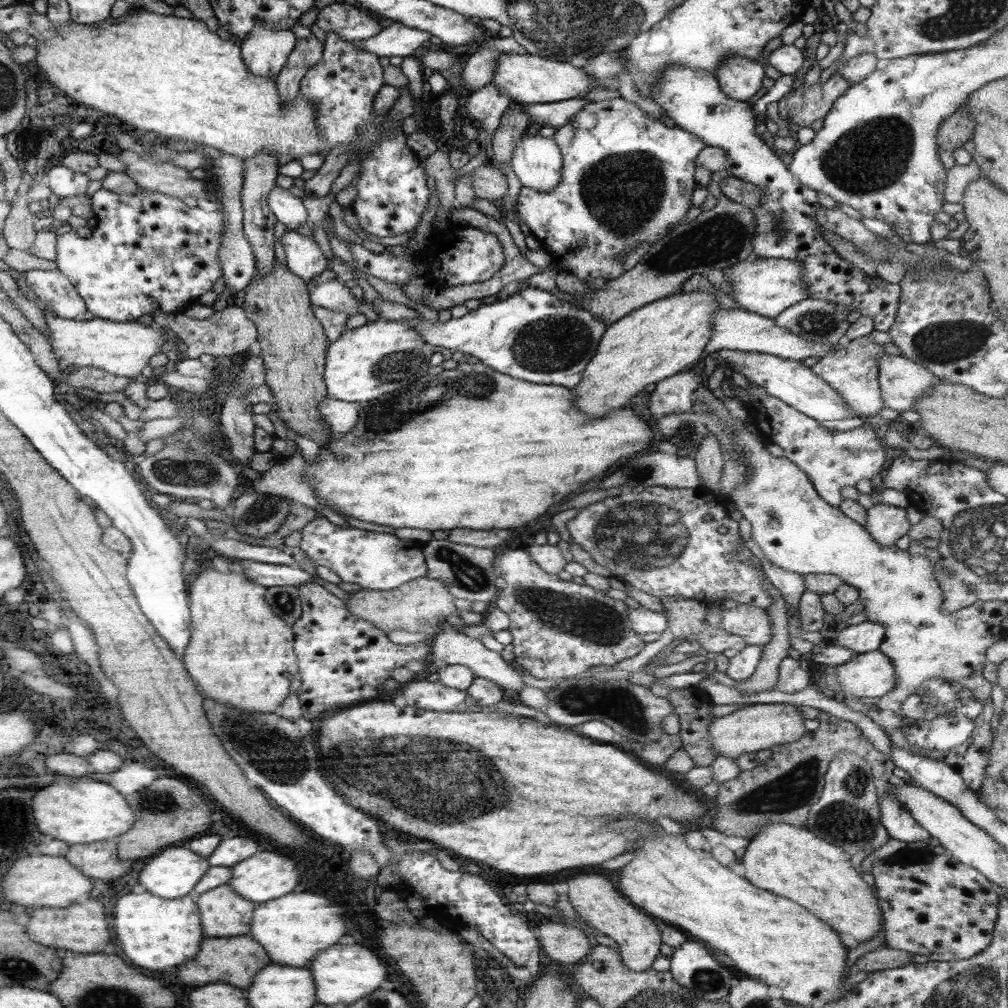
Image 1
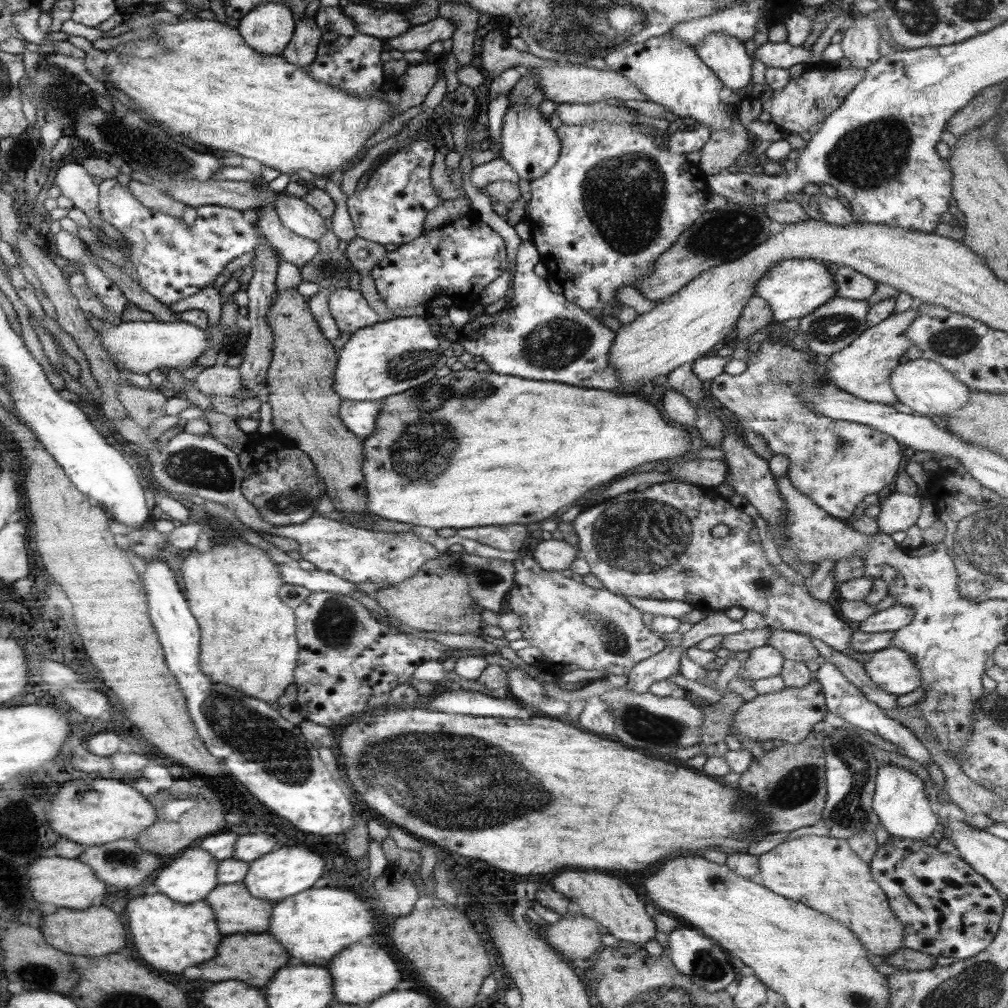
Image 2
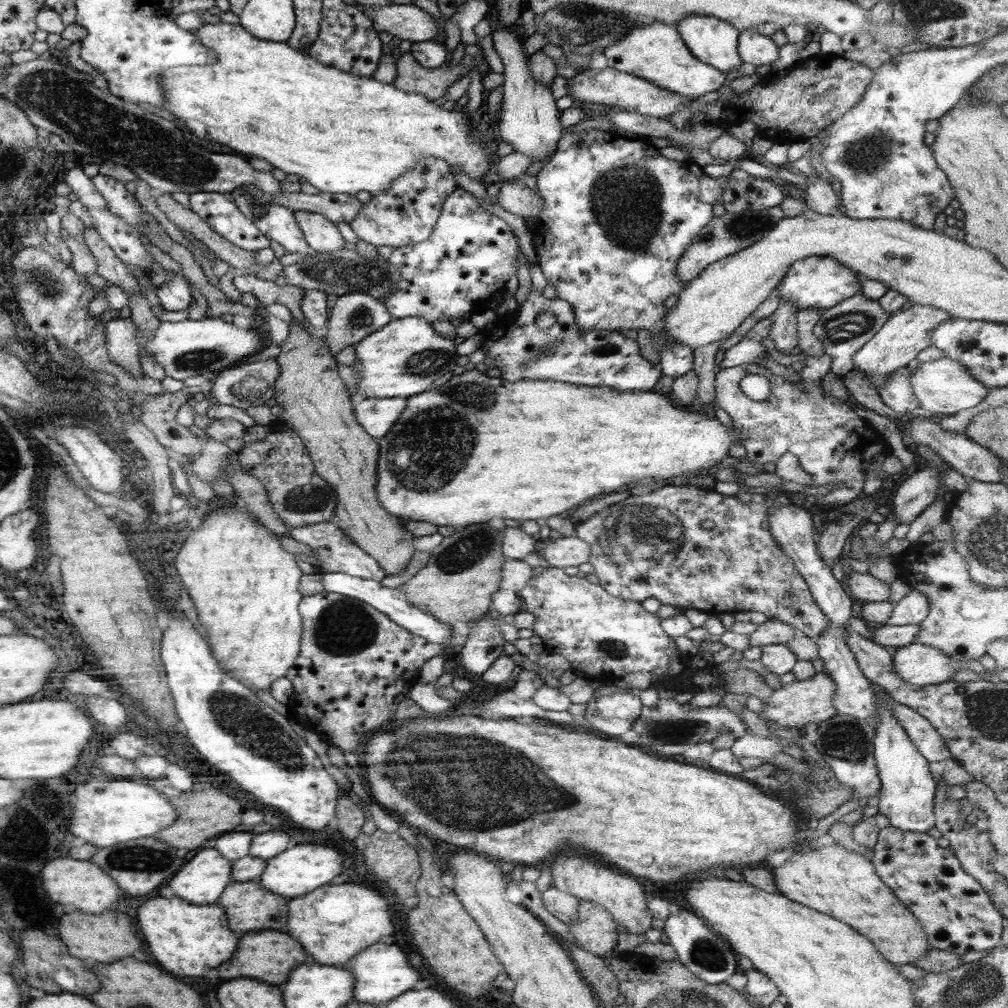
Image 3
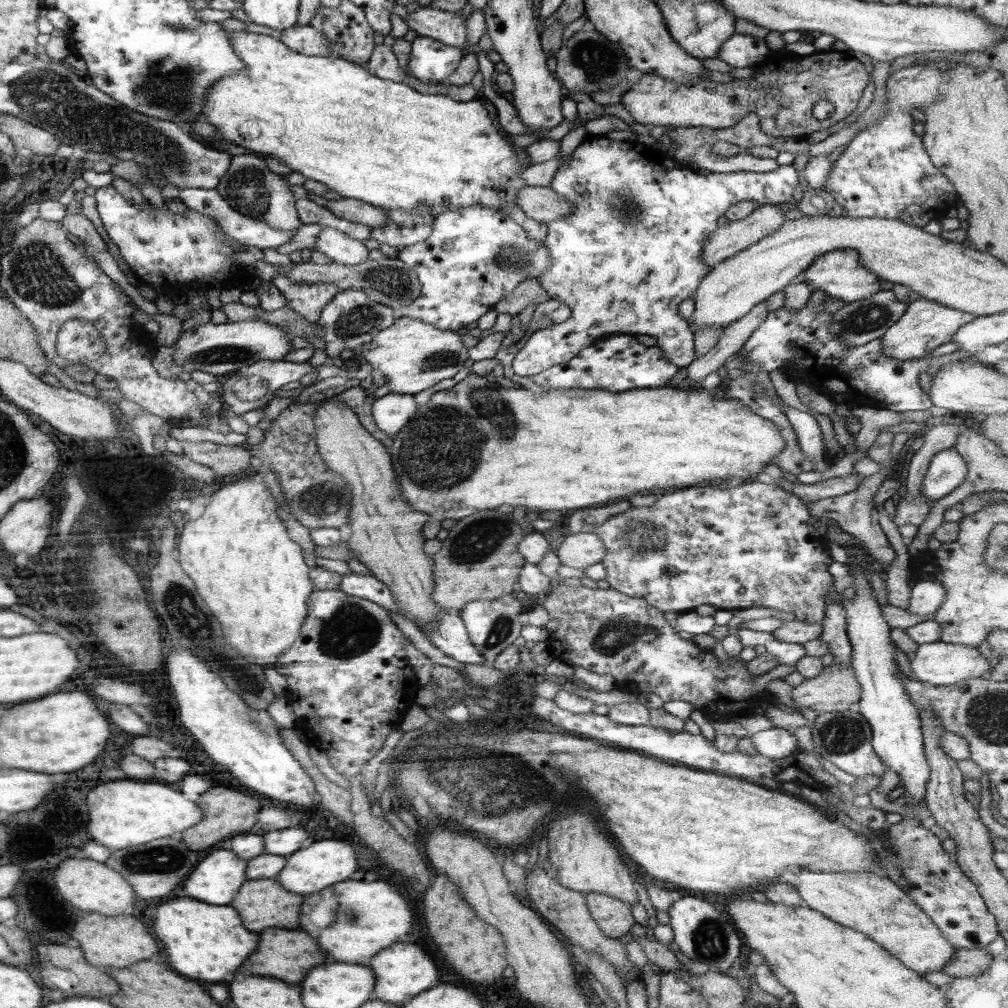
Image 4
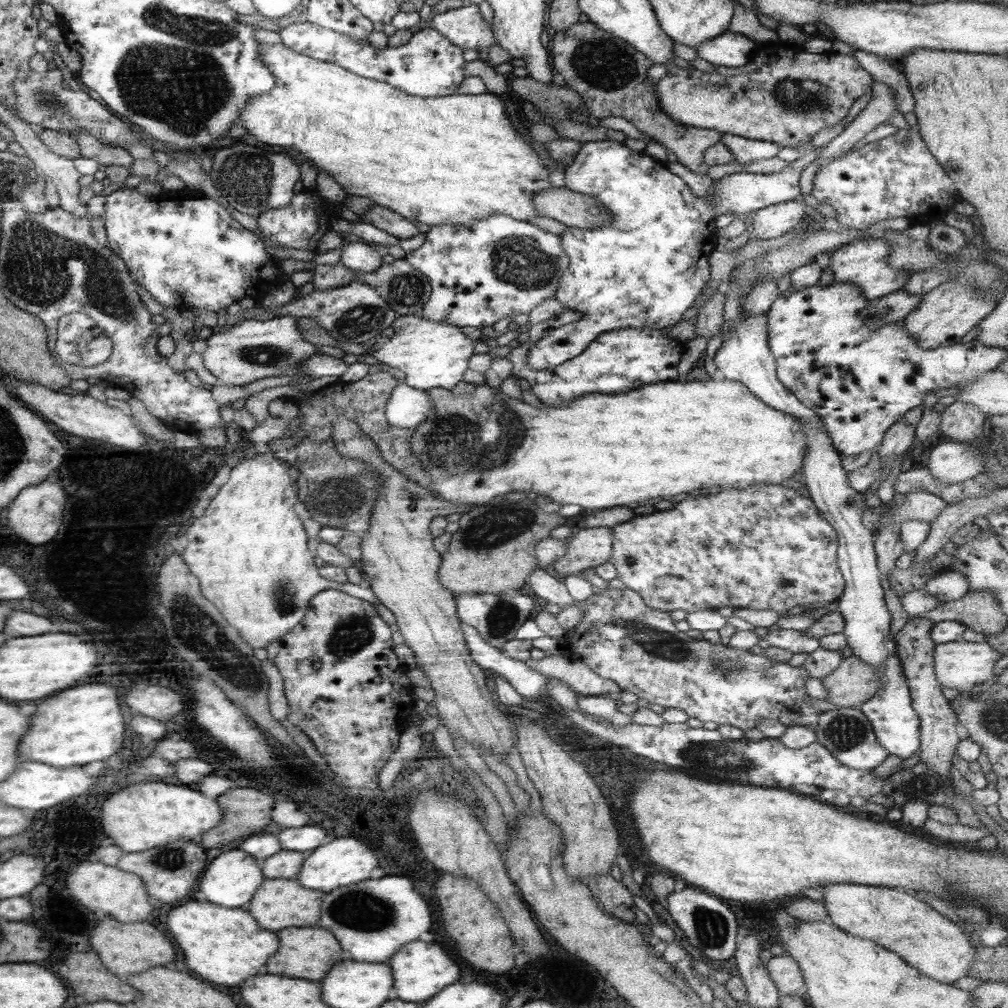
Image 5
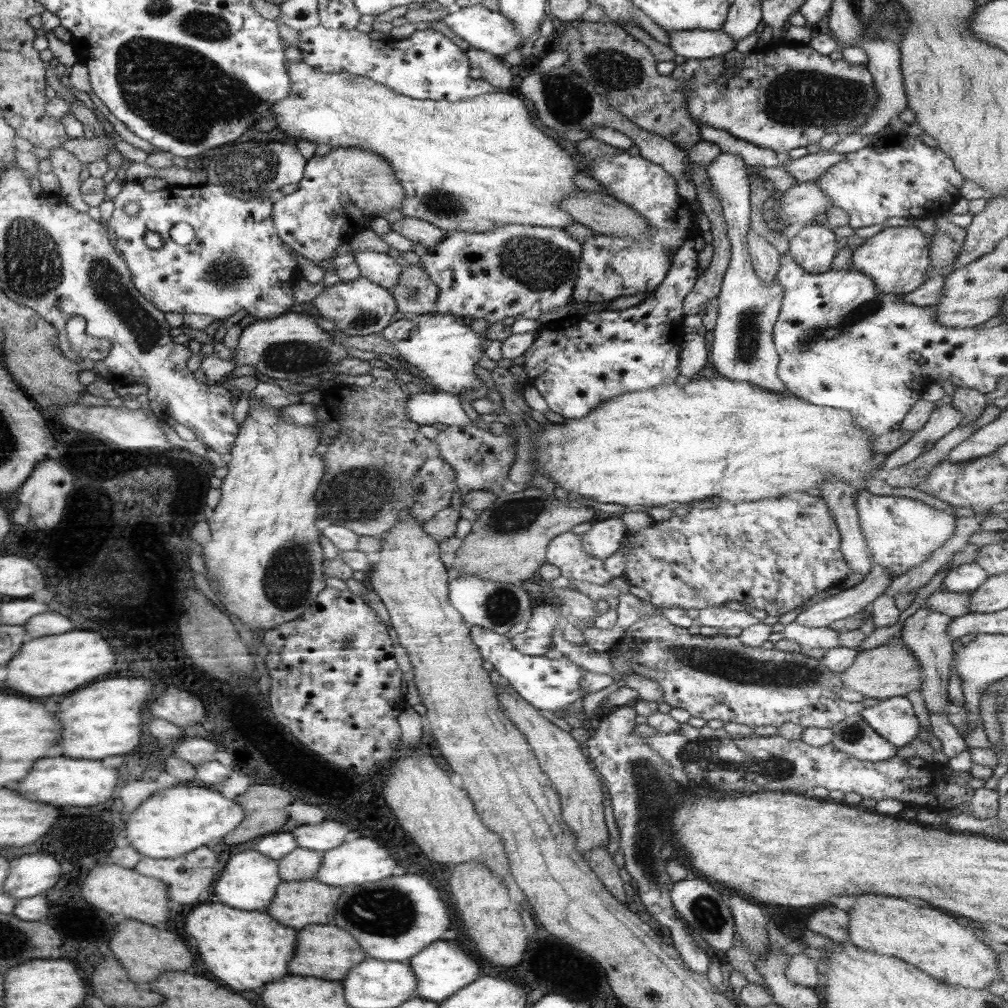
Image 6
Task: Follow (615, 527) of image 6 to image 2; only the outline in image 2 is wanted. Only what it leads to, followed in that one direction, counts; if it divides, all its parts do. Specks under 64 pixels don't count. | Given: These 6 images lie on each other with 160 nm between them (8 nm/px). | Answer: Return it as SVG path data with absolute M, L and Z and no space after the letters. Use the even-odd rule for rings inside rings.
M564 539L539 540L532 557L544 570L561 572L571 568L572 563L577 560L576 550L574 545Z

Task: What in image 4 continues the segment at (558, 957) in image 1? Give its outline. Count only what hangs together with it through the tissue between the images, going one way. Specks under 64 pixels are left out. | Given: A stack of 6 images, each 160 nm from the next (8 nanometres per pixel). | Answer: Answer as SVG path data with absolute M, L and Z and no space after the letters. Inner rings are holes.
M590 893L584 896L588 910L606 936L620 939L635 923L631 906L626 902L606 894Z

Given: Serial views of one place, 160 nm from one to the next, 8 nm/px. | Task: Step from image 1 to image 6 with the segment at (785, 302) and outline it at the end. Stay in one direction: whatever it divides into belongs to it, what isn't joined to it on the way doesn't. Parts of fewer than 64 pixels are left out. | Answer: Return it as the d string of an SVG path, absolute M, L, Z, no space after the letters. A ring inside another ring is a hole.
M914 225L886 227L853 250L851 268L872 278L882 294L908 295L926 281L931 267L930 241L931 236Z

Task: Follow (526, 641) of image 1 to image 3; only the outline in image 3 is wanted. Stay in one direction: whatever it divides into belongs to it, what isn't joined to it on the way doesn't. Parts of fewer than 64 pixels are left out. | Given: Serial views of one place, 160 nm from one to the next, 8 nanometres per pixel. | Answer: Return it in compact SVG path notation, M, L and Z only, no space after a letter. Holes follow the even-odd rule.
M558 567L535 569L527 586L528 588L522 589L519 595L524 602L522 610L531 612L537 618L532 628L534 634L543 640L546 650L562 654L572 664L572 670L576 674L599 682L609 682L616 681L630 672L646 672L658 675L655 684L657 688L662 688L662 685L664 690L674 689L680 693L697 693L703 690L694 683L699 669L690 665L692 658L684 656L688 659L688 669L685 672L676 676L671 674L671 651L676 645L674 639L662 628L663 620L656 613L646 611L641 602L612 596L602 585L590 583L576 575L566 575L564 569Z

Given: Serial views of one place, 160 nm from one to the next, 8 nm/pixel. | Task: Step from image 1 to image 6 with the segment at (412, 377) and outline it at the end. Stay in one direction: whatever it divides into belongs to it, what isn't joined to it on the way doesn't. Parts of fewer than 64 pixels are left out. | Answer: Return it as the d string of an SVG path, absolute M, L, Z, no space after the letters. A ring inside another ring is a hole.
M437 313L414 315L390 323L380 336L394 346L394 353L430 377L438 390L459 394L480 388L481 382L474 370L490 341L466 326L462 318Z

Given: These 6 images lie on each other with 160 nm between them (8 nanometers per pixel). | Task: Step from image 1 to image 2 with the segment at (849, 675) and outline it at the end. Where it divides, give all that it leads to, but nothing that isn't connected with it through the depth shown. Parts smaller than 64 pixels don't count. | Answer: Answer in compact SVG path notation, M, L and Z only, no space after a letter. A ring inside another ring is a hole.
M896 647L875 651L863 665L871 680L890 694L902 696L921 686L913 654Z

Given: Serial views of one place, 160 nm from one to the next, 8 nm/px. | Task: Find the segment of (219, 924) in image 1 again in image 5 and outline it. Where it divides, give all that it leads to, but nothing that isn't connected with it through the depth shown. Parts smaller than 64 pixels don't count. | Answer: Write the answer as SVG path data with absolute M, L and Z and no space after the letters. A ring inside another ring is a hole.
M266 879L258 890L258 898L250 902L250 912L258 922L262 922L262 926L266 926L266 930L282 930L290 926L316 927L324 895L323 890L302 886L296 879Z

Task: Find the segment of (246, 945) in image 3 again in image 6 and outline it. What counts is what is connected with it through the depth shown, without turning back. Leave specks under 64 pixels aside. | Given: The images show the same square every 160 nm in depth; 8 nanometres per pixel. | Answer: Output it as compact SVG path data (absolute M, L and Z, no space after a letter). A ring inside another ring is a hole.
M314 924L306 926L306 930L298 930L298 954L294 954L294 974L298 976L316 976L326 980L342 980L346 974L358 964L366 960L367 954L359 942L346 930L332 924Z

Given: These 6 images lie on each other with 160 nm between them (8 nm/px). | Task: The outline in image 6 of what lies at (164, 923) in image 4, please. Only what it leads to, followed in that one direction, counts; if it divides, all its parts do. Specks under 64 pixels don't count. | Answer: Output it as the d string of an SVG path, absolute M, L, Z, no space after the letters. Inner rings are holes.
M202 904L188 914L186 932L196 940L198 954L204 958L208 972L218 978L220 986L254 990L290 974L288 962L294 956L296 930L282 926L264 912L246 912L224 904Z

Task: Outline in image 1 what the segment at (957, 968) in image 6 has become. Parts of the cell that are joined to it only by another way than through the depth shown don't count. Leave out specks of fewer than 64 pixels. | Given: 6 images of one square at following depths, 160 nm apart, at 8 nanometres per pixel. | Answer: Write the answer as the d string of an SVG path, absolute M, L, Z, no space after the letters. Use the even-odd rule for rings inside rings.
M785 823L768 825L749 839L740 873L753 886L796 902L837 933L850 934L858 942L870 942L883 930L883 914L874 892L850 863L851 855L844 849Z

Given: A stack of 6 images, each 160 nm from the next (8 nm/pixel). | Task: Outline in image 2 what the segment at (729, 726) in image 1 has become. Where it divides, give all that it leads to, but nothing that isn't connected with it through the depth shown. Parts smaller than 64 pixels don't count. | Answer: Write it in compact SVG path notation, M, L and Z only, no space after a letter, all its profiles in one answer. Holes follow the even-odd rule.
M813 678L806 686L803 687L786 687L775 693L757 695L750 701L744 701L738 712L734 714L731 726L734 730L730 732L738 738L738 735L748 736L752 740L761 743L765 740L773 740L775 742L796 744L802 742L812 731L814 724L824 721L827 713L825 703L825 694L821 682Z

